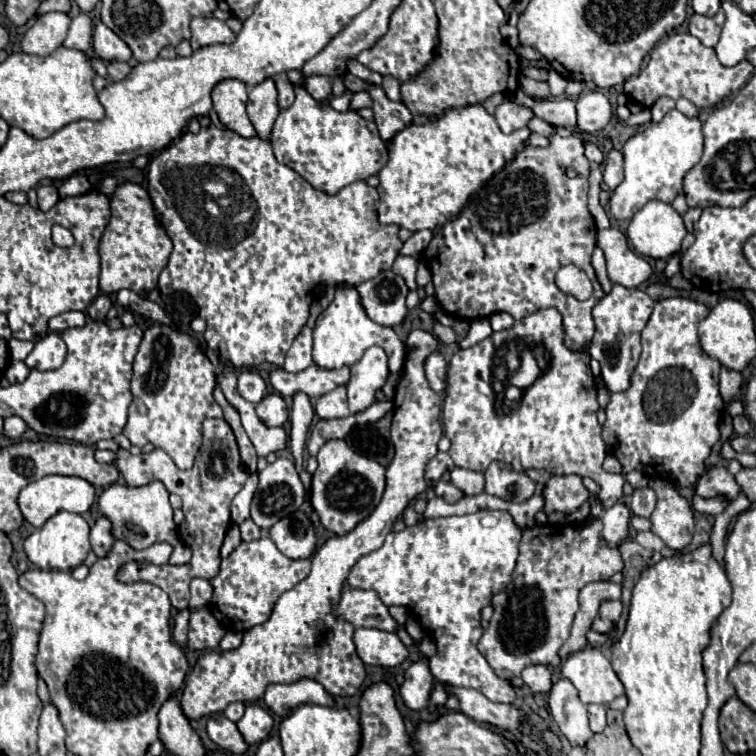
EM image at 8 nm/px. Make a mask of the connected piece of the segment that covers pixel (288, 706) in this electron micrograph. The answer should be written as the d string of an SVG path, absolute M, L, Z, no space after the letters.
M300 679L296 683L272 683L264 691L264 705L278 717L286 717L294 707L304 703L332 705L332 697L324 687L312 679Z

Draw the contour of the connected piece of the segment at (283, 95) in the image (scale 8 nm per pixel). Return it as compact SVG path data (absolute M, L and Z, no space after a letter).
M278 77L276 79L276 87L278 87L278 105L282 109L288 109L294 103L294 89L292 89L292 85L284 77Z

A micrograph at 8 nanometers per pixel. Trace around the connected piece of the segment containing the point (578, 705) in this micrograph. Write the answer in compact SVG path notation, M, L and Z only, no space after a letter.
M560 679L552 685L548 697L548 709L558 723L562 735L578 747L586 747L588 739L594 735L588 727L586 705L578 699L576 687L568 679Z

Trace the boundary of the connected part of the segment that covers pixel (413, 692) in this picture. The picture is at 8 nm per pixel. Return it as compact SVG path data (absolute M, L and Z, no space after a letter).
M420 659L408 667L406 679L400 687L400 697L408 709L422 711L428 705L432 687L434 687L434 677L428 669L428 661Z

